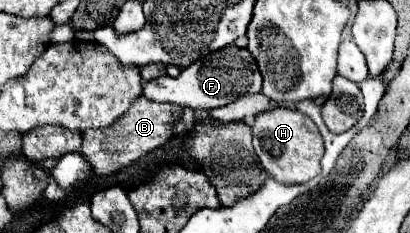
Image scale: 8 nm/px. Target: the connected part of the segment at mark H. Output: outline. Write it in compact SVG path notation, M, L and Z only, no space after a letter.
M275 107L255 117L253 147L263 169L281 183L307 183L321 171L323 139L317 125L301 111L289 107Z

